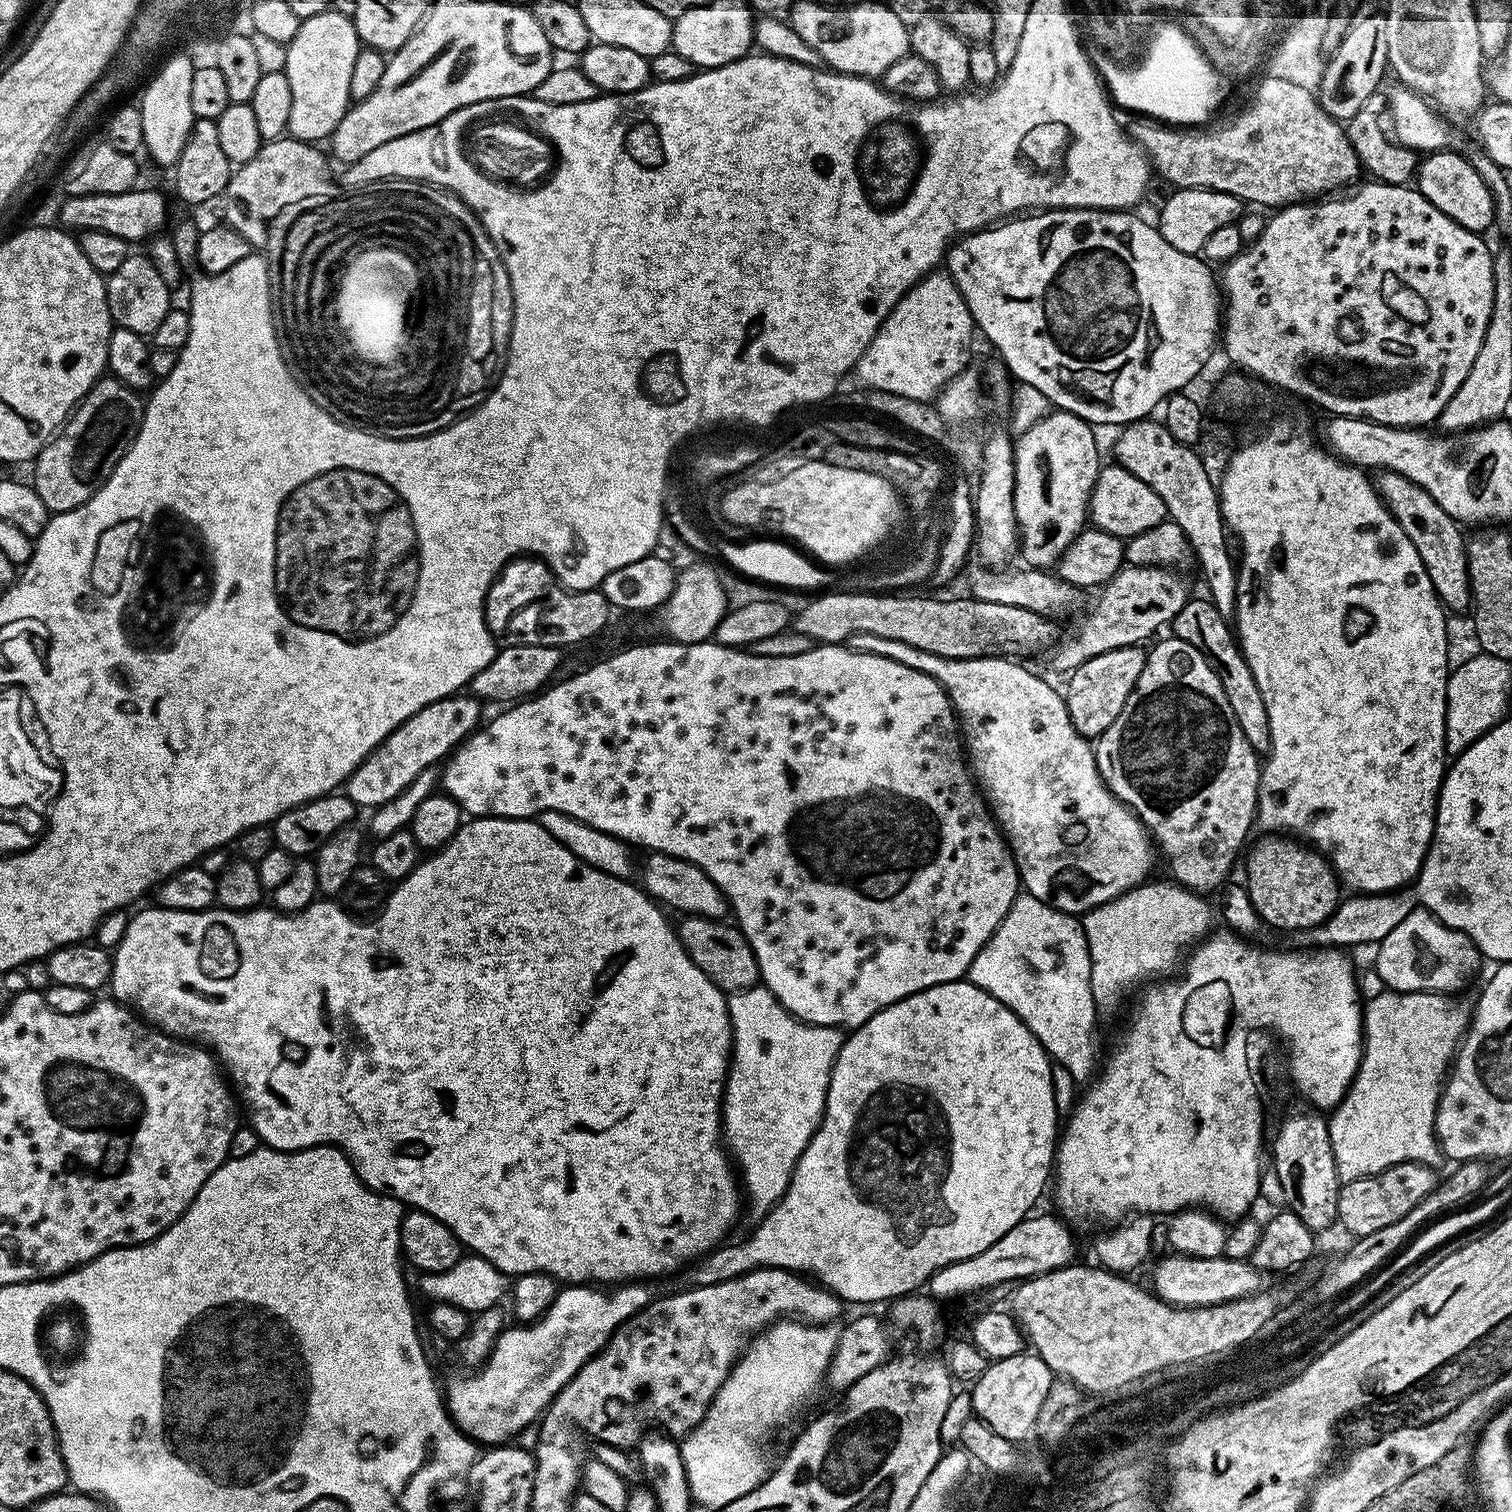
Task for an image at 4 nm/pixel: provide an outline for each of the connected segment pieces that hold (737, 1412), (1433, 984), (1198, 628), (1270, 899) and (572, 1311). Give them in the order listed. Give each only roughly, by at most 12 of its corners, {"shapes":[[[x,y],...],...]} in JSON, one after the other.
{"shapes":[[[837,1329],[753,1336],[682,1440],[719,1510],[770,1471],[768,1435],[825,1383]],[[1425,907],[1375,950],[1394,992],[1456,994],[1476,943]],[[1190,598],[1173,618],[1222,682],[1257,754],[1272,743],[1266,702],[1229,617]],[[1268,836],[1244,878],[1261,921],[1324,923],[1342,898],[1329,859]],[[644,1282],[564,1286],[446,1388],[456,1427],[511,1441],[634,1313]]]}

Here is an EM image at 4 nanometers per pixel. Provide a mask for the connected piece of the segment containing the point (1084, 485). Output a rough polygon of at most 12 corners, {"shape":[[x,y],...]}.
{"shape":[[1049,411],[1014,440],[1024,564],[1084,531],[1102,461],[1093,425]]}

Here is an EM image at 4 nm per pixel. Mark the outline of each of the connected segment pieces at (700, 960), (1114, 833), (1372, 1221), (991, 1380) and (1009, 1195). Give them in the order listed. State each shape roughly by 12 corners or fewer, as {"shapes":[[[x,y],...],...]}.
{"shapes":[[[684,916],[678,935],[721,992],[761,983],[735,923]],[[846,642],[933,676],[1023,891],[1083,914],[1149,879],[1140,817],[1040,676]],[[1395,1164],[1347,1181],[1338,1224],[1359,1238],[1422,1202],[1435,1167]],[[1035,1354],[993,1360],[974,1381],[983,1423],[1037,1431],[1054,1374]],[[967,979],[847,1033],[745,1244],[892,1302],[1049,1187],[1048,1052]]]}

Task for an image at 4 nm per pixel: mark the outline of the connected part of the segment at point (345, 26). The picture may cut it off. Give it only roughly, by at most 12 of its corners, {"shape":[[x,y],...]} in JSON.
{"shape":[[353,17],[301,19],[288,132],[327,141],[350,107]]}

